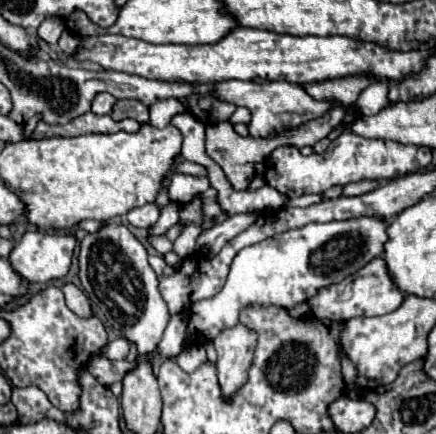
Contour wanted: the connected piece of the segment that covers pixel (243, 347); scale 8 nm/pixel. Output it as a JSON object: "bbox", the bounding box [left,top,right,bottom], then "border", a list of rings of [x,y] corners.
{"bbox":[212,324,256,402],"border":[[[238,324],[234,328],[228,328],[226,332],[220,332],[212,342],[218,354],[216,370],[222,398],[224,402],[230,402],[248,380],[248,368],[256,348],[256,336],[254,332]]]}

